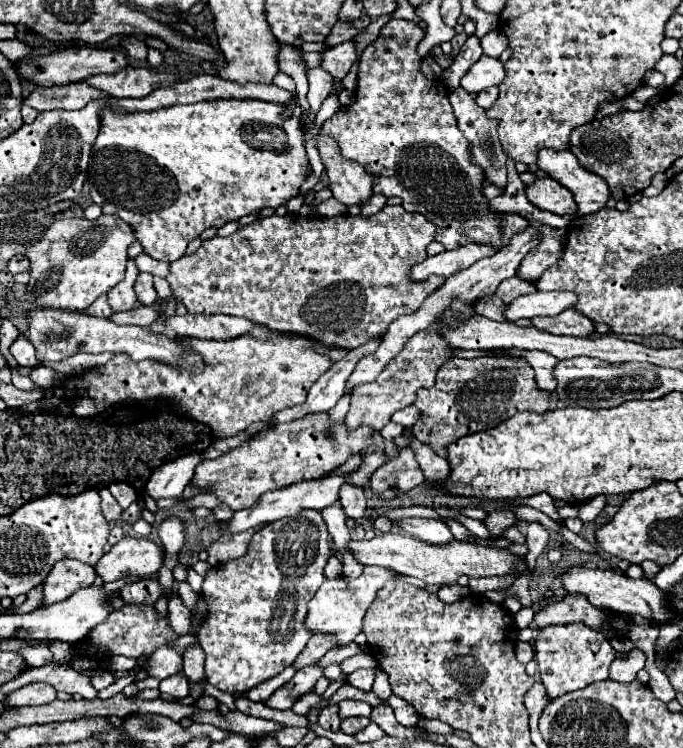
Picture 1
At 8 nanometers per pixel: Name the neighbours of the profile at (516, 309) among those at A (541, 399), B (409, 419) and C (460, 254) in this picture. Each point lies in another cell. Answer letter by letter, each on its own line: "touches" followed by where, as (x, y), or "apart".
A: apart
B: apart
C: apart

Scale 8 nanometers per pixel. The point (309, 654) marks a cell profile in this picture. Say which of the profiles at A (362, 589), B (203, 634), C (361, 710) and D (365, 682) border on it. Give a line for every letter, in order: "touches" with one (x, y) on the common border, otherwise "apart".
A: touches (328, 634)
B: touches (303, 649)
C: apart
D: apart

